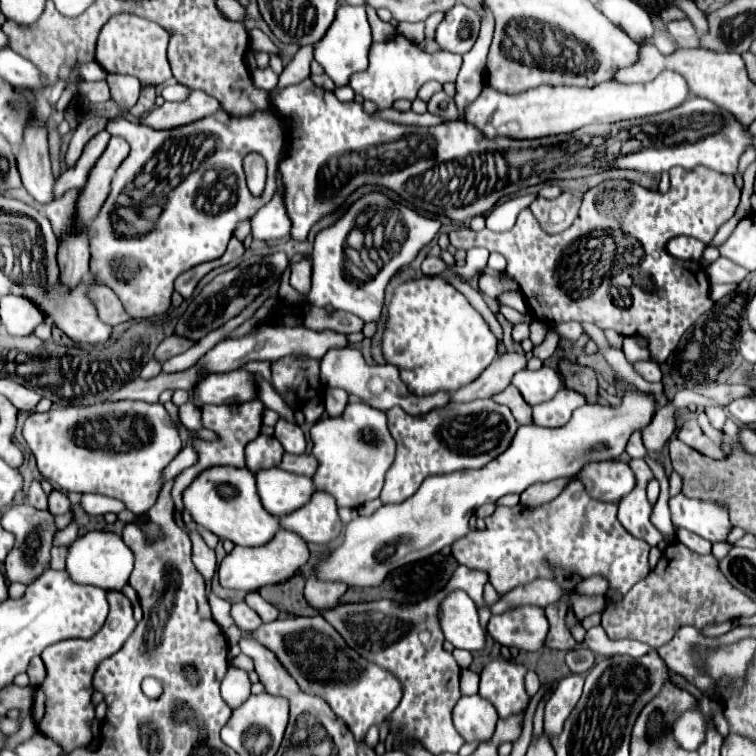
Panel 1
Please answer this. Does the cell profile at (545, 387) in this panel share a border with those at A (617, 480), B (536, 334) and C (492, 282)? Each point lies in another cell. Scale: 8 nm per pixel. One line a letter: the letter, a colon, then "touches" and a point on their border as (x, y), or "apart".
A: apart
B: apart
C: apart

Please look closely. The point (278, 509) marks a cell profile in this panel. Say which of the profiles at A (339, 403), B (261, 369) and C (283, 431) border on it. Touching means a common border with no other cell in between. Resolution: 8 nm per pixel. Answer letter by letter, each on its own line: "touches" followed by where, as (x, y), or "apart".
A: apart
B: apart
C: apart

